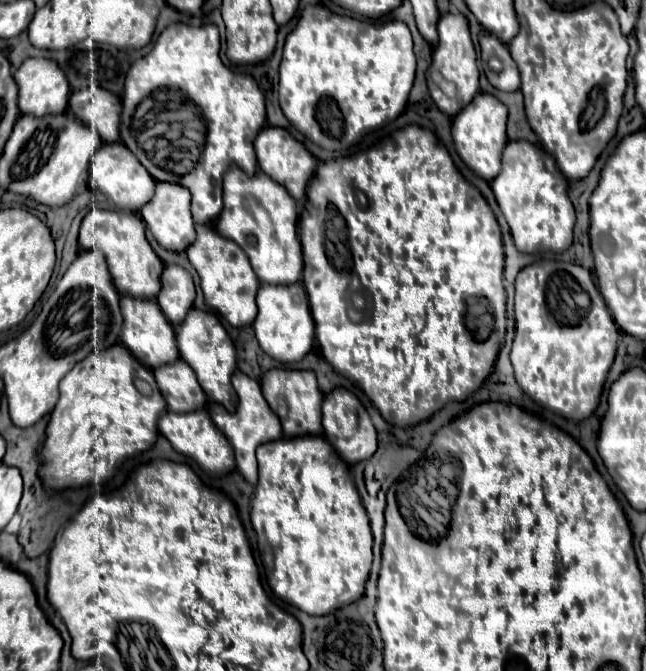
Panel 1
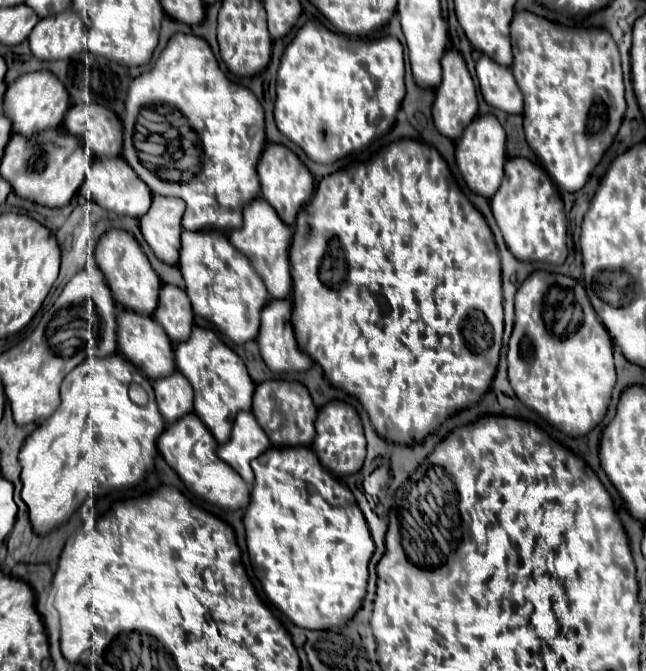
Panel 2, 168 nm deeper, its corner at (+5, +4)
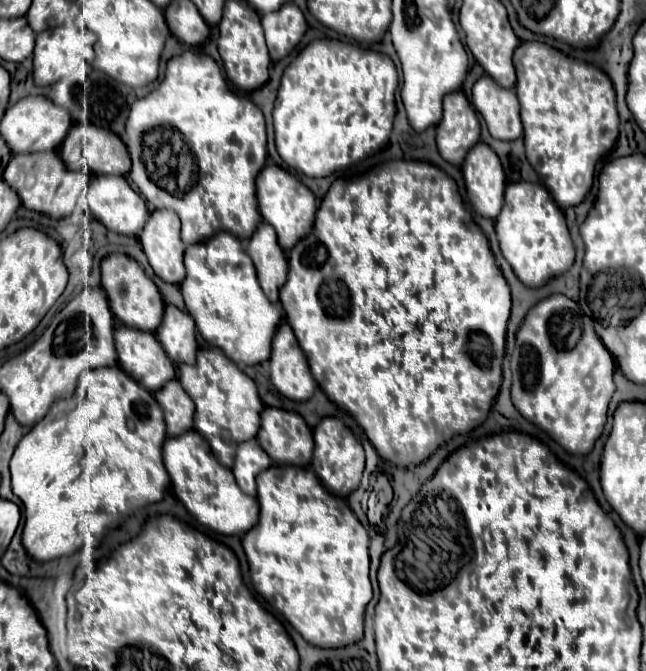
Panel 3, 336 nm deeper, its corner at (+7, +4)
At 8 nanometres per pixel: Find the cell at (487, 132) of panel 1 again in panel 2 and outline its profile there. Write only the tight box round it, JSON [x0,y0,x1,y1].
[456,116,506,200]

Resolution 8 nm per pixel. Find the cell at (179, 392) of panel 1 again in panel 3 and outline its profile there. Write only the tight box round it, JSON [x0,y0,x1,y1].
[154,378,194,436]

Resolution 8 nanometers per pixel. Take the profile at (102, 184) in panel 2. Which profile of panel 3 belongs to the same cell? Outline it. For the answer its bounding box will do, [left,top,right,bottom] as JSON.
[88,174,148,236]

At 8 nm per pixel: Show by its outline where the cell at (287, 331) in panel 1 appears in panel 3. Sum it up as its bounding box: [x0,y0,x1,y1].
[268,320,316,400]

